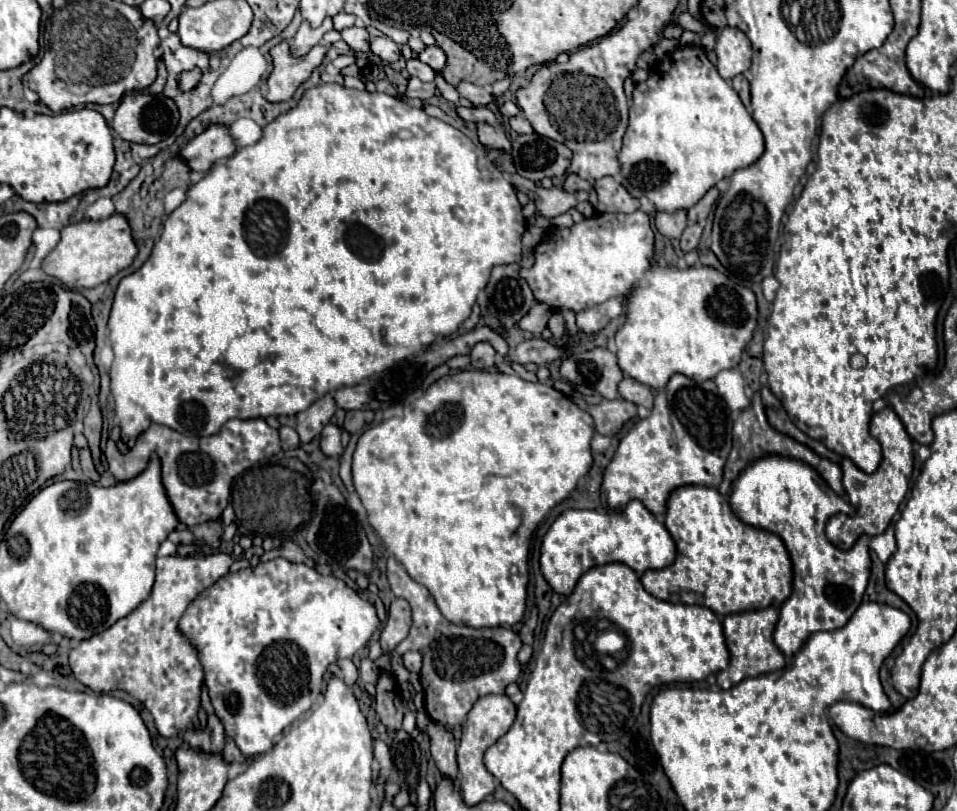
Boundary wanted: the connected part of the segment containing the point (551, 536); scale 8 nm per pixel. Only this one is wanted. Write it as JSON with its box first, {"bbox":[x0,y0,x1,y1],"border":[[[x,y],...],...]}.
{"bbox":[541,501,677,595],"border":[[[631,501],[621,513],[569,509],[555,519],[543,537],[541,573],[557,593],[571,595],[577,579],[581,579],[589,567],[617,561],[629,565],[633,571],[637,571],[637,575],[643,575],[649,569],[669,567],[675,555],[677,549],[669,531],[641,501]]]}

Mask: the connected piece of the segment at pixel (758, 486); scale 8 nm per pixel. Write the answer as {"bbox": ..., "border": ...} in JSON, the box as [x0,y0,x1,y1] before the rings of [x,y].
{"bbox":[729,455,871,655],"border":[[[775,455],[751,463],[739,475],[733,483],[729,503],[743,523],[779,535],[791,555],[793,595],[783,603],[775,627],[775,645],[783,655],[797,655],[801,643],[809,639],[809,631],[835,631],[837,627],[845,627],[849,615],[861,605],[869,581],[871,537],[861,535],[855,549],[841,551],[825,537],[825,525],[829,517],[837,513],[852,512],[853,515],[852,505],[835,495],[807,463]]]}

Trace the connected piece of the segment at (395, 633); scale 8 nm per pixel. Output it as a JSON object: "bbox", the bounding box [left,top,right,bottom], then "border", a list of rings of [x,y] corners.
{"bbox":[381,599,411,651],"border":[[[393,599],[389,607],[387,625],[381,631],[381,647],[383,651],[393,651],[397,643],[401,643],[411,627],[411,607],[405,599]]]}

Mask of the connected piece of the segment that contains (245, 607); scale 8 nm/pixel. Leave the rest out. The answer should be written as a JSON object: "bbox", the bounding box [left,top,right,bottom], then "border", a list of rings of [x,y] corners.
{"bbox":[179,559,379,757],"border":[[[273,559],[255,569],[227,573],[213,587],[205,589],[179,621],[181,633],[197,647],[205,671],[205,685],[221,719],[225,733],[235,739],[247,757],[267,753],[277,735],[297,717],[307,713],[321,693],[321,681],[331,663],[341,657],[353,657],[367,645],[379,625],[375,607],[361,599],[333,575],[321,575],[303,563]]]}

